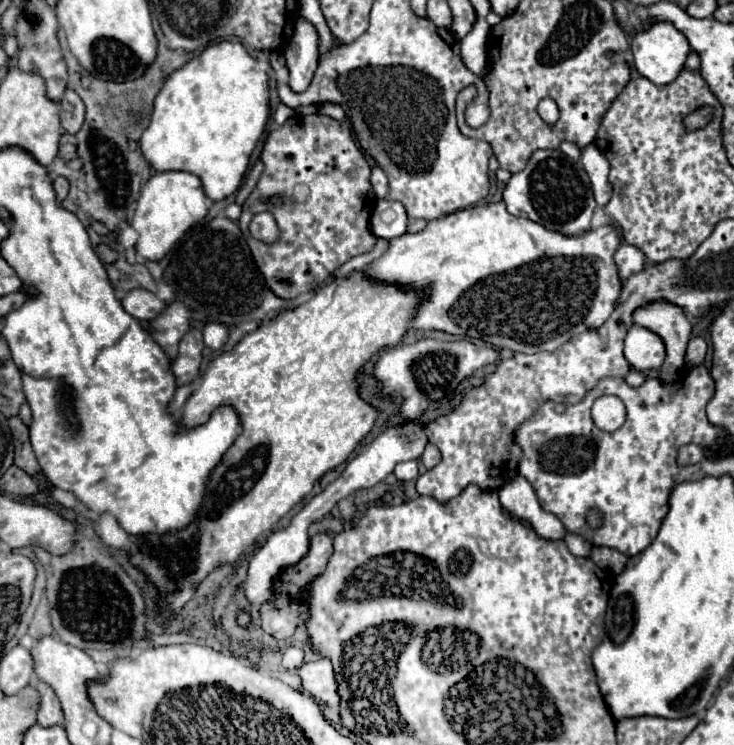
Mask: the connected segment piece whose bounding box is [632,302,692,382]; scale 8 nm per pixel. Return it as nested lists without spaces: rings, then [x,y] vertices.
[[[650,302],[650,304],[634,310],[632,320],[634,320],[634,324],[656,332],[666,344],[666,360],[664,360],[664,364],[662,364],[662,368],[658,372],[658,378],[662,378],[664,382],[678,380],[684,374],[684,368],[686,368],[684,352],[686,352],[686,344],[688,344],[688,340],[692,336],[692,324],[690,324],[686,312],[680,306],[670,306],[670,302]]]

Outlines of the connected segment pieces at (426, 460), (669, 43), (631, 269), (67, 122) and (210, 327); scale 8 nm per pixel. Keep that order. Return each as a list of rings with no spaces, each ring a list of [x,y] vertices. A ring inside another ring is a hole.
[[[428,444],[422,454],[422,463],[427,470],[431,470],[440,462],[440,450],[434,444]]]
[[[660,22],[660,24],[654,24],[650,30],[640,30],[634,36],[632,54],[634,54],[634,66],[640,76],[648,78],[656,86],[666,86],[674,82],[680,70],[684,68],[684,62],[690,54],[690,44],[686,42],[686,36],[678,32],[672,24]]]
[[[622,244],[616,250],[616,254],[614,254],[614,262],[616,262],[616,268],[618,268],[620,280],[626,282],[626,278],[630,278],[632,274],[644,270],[646,258],[644,258],[644,254],[638,248],[628,246],[628,244]]]
[[[66,90],[60,98],[60,120],[62,128],[68,134],[76,134],[84,122],[84,102],[74,94],[74,90]]]
[[[210,322],[210,324],[204,326],[204,344],[208,348],[212,348],[212,350],[222,348],[224,342],[226,342],[226,338],[228,338],[228,330],[226,330],[224,324]]]

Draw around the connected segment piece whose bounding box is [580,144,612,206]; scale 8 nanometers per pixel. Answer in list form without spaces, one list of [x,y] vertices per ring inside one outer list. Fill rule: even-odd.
[[[590,144],[582,150],[580,162],[592,180],[592,188],[594,188],[598,206],[606,206],[606,202],[610,202],[610,194],[612,194],[612,186],[608,182],[610,166],[608,166],[606,156],[594,144]]]

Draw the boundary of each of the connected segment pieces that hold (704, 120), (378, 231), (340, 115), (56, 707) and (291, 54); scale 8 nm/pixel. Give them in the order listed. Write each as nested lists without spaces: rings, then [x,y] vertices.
[[[700,108],[698,112],[694,112],[694,114],[690,114],[686,118],[686,128],[690,128],[690,130],[702,128],[702,126],[706,126],[710,122],[710,118],[712,118],[712,110],[710,108]]]
[[[376,200],[374,212],[370,216],[370,232],[376,238],[392,240],[406,234],[408,216],[400,202],[392,200]]]
[[[322,104],[322,106],[320,106],[320,112],[322,112],[324,116],[334,118],[334,120],[346,120],[346,114],[344,114],[344,110],[342,110],[338,104]]]
[[[44,682],[36,684],[40,696],[42,696],[42,704],[40,704],[40,714],[38,714],[38,724],[40,726],[64,726],[64,714],[62,714],[62,706],[58,702],[58,696],[54,694],[54,690],[50,690]]]
[[[304,18],[296,20],[294,34],[284,50],[284,58],[286,58],[286,66],[290,70],[288,86],[298,94],[304,92],[314,76],[314,70],[316,70],[318,58],[320,58],[318,32]]]

